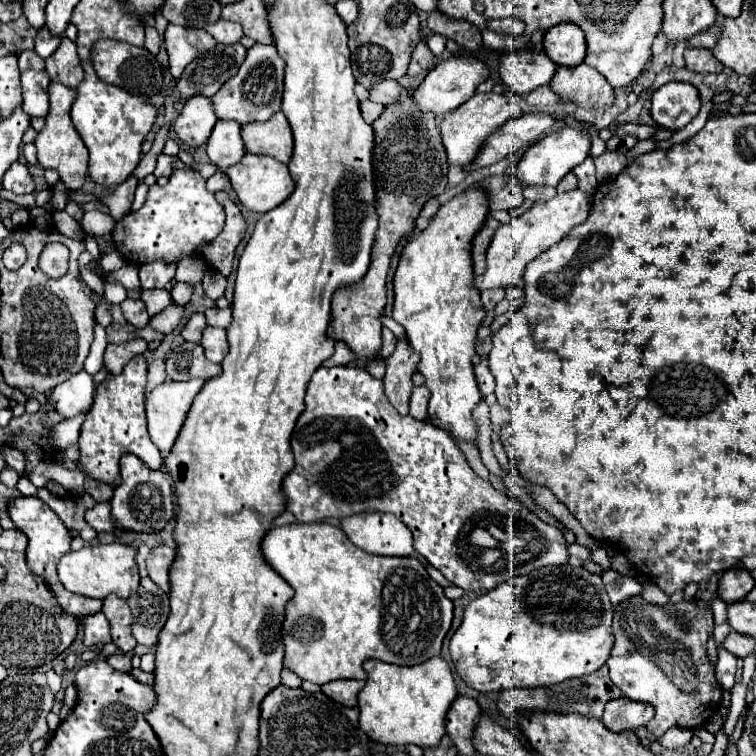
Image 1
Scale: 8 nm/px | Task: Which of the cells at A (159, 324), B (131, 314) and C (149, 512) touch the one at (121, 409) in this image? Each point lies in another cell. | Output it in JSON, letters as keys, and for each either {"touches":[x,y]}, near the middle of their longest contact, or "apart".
{"A":"apart","B":"apart","C":{"touches":[138,459]}}

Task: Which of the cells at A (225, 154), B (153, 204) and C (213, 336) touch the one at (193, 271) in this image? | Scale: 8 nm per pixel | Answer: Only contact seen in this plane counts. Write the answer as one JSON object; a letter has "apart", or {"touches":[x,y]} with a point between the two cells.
{"A":"apart","B":{"touches":[186,256]},"C":"apart"}

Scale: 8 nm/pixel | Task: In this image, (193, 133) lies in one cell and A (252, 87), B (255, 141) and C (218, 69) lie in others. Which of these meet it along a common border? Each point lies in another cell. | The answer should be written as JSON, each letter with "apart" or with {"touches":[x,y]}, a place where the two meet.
{"A":{"touches":[213,109]},"B":"apart","C":{"touches":[197,95]}}

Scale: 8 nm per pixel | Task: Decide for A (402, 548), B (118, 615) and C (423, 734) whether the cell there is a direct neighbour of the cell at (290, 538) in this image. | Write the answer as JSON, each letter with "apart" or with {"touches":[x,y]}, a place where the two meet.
{"A":{"touches":[367,551]},"B":"apart","C":{"touches":[392,663]}}

